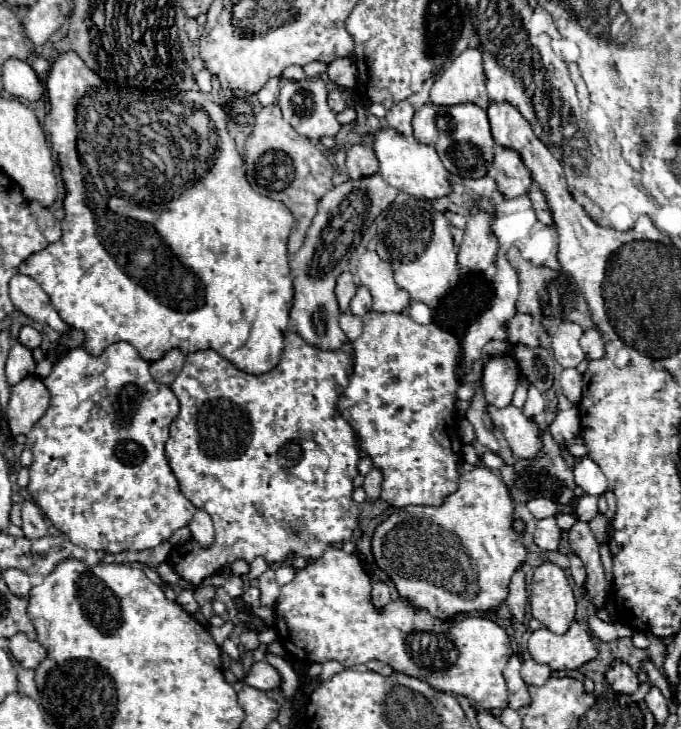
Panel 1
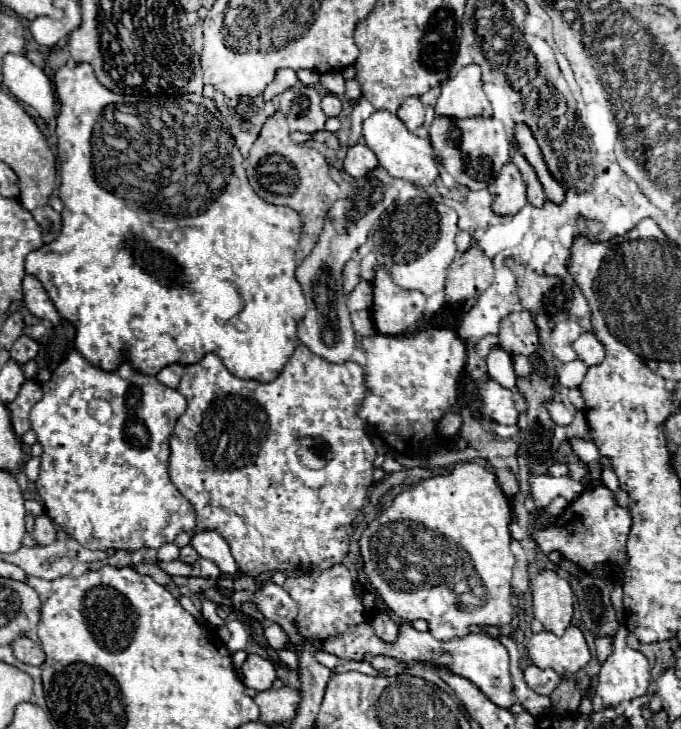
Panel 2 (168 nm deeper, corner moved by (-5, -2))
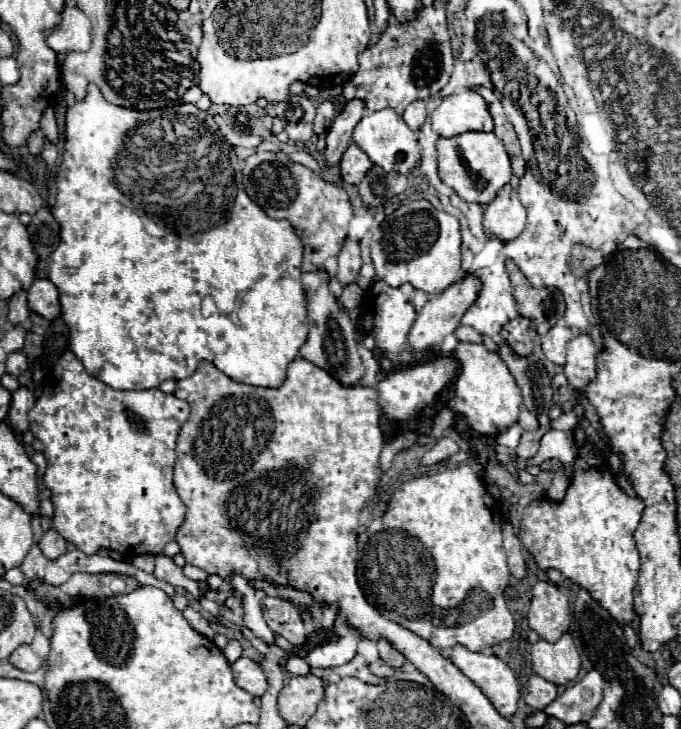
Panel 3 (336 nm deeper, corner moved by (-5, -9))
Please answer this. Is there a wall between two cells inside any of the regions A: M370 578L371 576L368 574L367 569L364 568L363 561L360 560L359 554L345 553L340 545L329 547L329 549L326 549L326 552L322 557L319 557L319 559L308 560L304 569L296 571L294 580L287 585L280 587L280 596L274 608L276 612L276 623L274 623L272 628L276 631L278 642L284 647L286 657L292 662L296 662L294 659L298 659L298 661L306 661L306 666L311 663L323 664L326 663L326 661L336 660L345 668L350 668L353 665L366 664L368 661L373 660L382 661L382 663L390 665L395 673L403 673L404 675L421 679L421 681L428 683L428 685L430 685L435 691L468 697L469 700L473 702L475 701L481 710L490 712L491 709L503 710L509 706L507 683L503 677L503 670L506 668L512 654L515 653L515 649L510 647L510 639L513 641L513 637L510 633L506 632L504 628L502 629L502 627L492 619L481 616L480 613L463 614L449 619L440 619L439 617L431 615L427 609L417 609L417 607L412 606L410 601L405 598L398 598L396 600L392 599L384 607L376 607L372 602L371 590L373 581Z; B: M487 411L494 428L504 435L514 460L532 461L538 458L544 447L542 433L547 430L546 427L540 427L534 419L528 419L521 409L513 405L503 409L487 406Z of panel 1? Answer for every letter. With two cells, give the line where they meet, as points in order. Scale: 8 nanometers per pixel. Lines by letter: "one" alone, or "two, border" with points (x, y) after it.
A: one
B: one

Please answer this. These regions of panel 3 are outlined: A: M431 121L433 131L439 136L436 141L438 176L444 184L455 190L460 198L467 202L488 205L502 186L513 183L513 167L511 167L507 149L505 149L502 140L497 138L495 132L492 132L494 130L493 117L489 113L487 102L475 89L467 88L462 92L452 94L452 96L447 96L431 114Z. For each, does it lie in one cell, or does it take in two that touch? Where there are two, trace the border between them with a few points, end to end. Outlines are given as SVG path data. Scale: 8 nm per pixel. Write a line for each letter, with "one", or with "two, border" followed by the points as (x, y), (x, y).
A: two, border (491, 132), (471, 130), (462, 131), (448, 137), (439, 137)

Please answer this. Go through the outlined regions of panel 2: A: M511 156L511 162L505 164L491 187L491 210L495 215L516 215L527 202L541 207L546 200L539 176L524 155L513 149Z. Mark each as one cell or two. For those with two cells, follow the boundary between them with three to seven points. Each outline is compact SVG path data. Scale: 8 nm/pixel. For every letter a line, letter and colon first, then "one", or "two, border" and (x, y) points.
A: two, border (511, 162), (519, 171), (524, 182), (526, 187), (525, 195), (528, 201)

